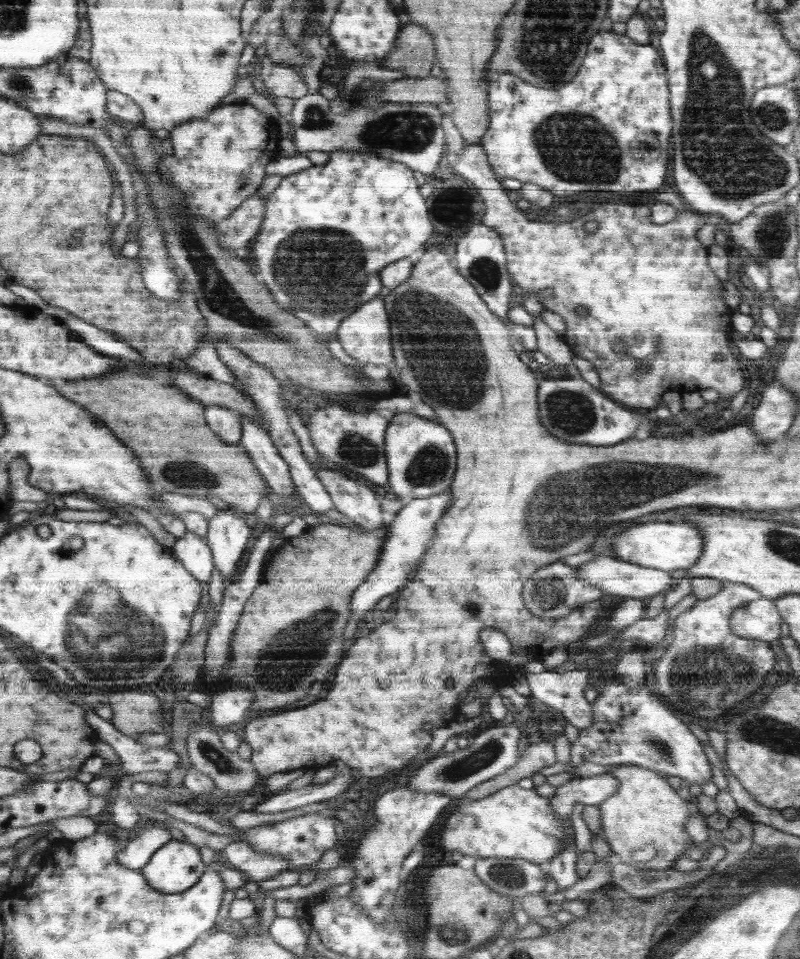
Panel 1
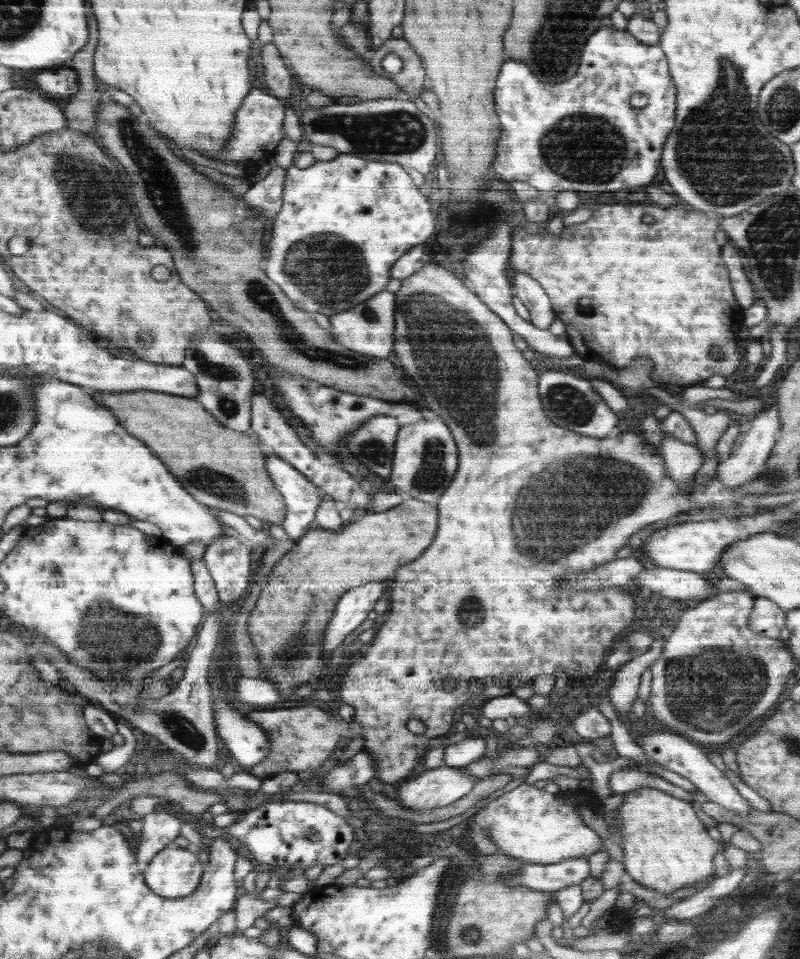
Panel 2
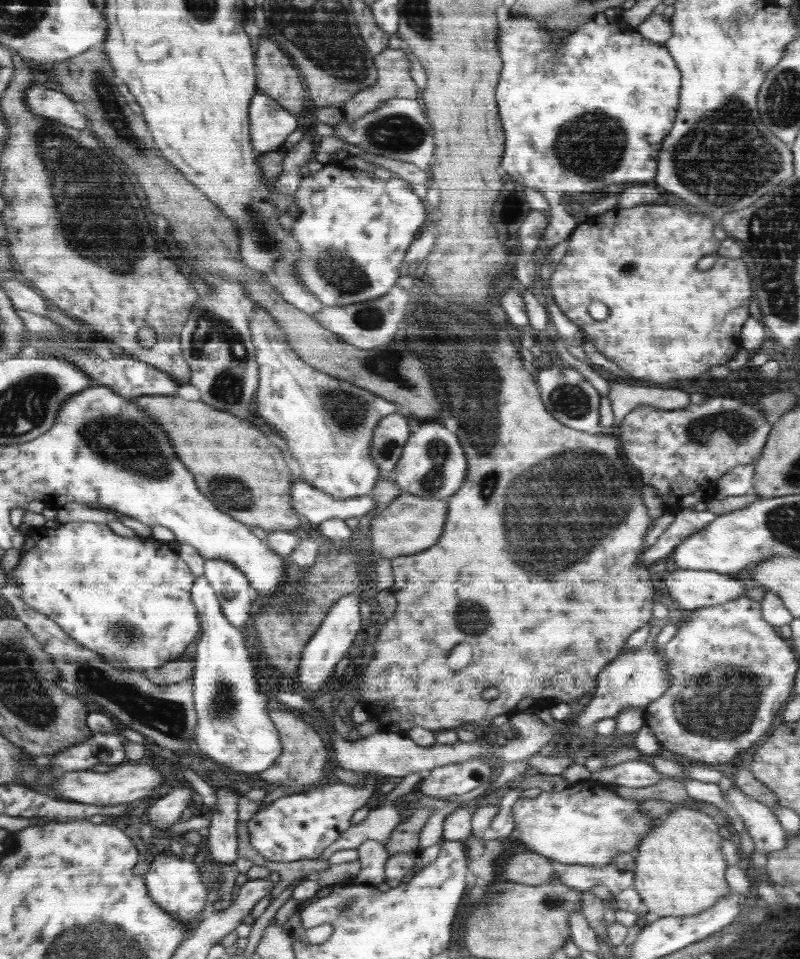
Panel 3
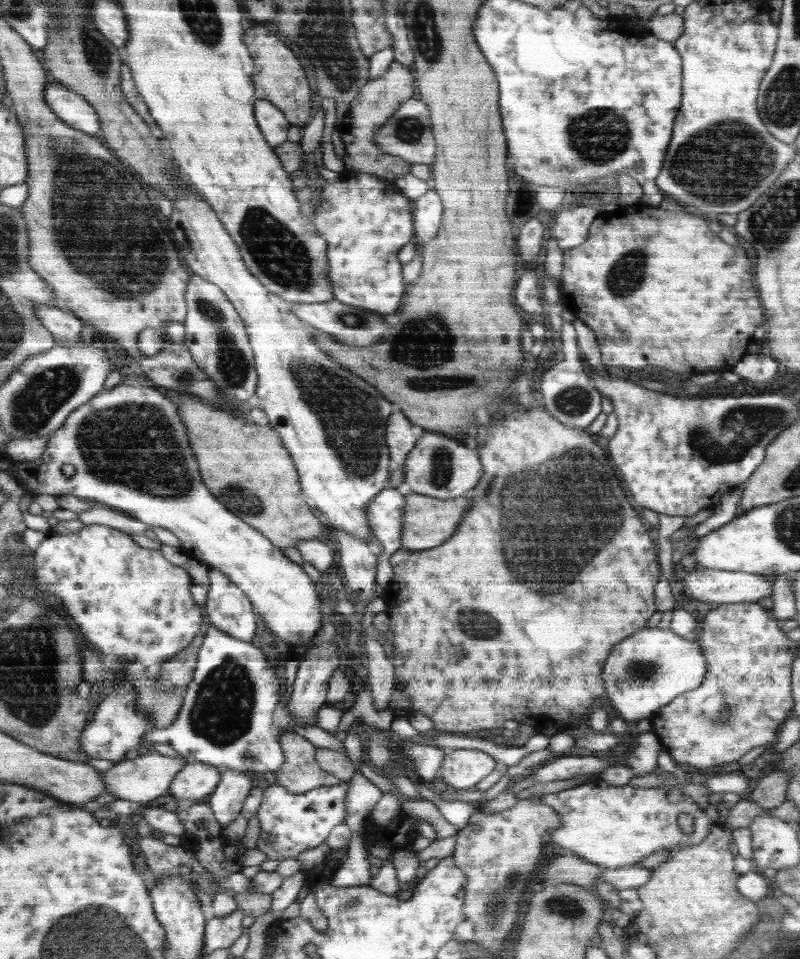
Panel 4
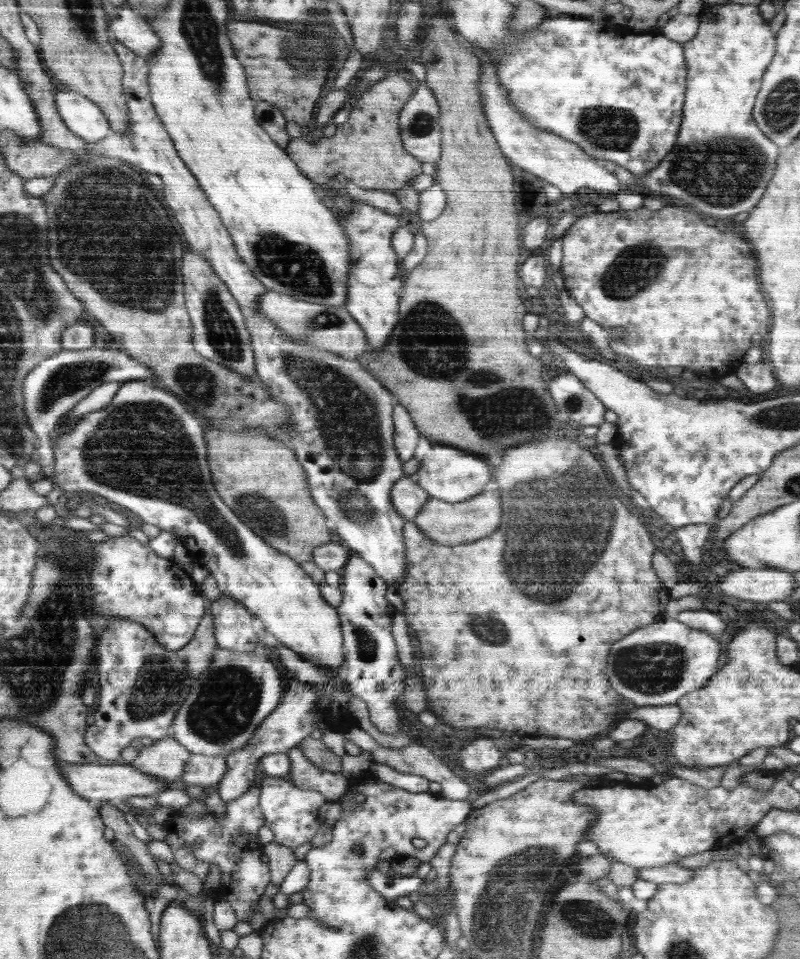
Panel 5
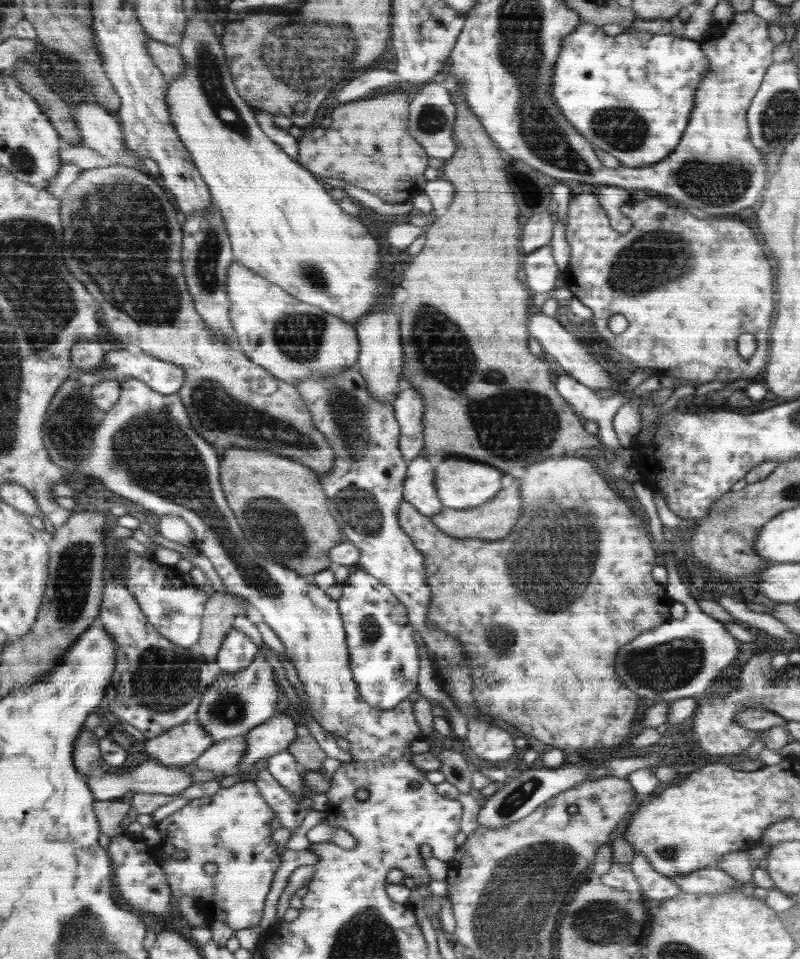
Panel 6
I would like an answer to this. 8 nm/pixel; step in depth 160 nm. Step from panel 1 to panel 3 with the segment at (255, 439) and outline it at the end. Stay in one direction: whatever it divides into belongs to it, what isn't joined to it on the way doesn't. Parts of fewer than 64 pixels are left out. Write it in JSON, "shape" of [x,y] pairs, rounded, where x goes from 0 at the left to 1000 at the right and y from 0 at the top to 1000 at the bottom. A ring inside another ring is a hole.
{"shape":[[[369,497],[365,509],[366,531],[390,546],[400,546],[414,540],[448,540],[468,530],[465,516],[426,520]]]}

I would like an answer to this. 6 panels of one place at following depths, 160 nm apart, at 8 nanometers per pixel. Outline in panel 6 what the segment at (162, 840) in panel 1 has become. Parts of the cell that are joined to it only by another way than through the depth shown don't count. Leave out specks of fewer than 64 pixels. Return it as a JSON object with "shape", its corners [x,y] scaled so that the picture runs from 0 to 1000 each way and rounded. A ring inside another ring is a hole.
{"shape":[[[300,765],[298,769],[283,771],[283,773],[273,773],[263,778],[251,789],[248,789],[239,798],[240,802],[265,803],[270,809],[283,808],[284,804],[294,802],[300,797],[303,789],[308,788],[308,767],[309,765]]]}

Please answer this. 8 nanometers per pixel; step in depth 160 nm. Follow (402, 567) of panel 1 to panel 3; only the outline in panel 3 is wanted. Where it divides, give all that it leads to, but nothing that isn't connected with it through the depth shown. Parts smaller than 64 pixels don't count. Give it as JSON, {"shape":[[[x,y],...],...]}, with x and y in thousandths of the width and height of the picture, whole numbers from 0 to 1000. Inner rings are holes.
{"shape":[[[448,614],[428,623],[413,636],[386,673],[381,675],[370,705],[376,718],[380,717],[384,724],[405,716],[405,711],[418,701],[418,694],[428,688],[428,684],[433,682],[435,676],[439,676],[438,672],[445,666],[445,661],[450,658],[450,626],[453,624],[450,618],[451,614]]]}

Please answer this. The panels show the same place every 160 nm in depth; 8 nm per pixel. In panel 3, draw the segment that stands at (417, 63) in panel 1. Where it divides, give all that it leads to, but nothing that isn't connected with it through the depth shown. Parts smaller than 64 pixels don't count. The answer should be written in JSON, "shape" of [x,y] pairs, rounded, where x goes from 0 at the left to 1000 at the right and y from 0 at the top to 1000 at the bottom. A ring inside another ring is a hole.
{"shape":[[[480,51],[466,60],[471,70],[471,86],[456,92],[428,111],[435,127],[465,117],[491,102],[520,103],[520,88],[513,79],[510,58],[500,51]]]}

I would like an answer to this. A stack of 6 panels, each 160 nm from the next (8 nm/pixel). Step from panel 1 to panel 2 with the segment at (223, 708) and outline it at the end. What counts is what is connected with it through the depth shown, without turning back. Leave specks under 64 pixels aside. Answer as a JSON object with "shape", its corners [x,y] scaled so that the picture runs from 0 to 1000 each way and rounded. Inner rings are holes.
{"shape":[[[300,706],[295,709],[293,722],[295,722],[293,724],[295,732],[313,734],[316,737],[335,736],[344,732],[358,730],[349,724],[349,719],[345,719],[340,713],[335,713],[329,708]]]}

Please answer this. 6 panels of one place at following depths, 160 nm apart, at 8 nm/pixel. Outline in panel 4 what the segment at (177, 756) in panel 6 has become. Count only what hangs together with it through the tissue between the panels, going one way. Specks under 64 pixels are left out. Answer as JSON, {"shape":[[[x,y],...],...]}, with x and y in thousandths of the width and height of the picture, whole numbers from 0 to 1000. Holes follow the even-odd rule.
{"shape":[[[186,783],[184,786],[173,787],[165,792],[158,791],[155,795],[144,796],[140,801],[126,807],[126,812],[135,828],[141,828],[150,834],[168,834],[180,837],[209,827],[216,811],[231,801],[235,795],[238,792],[229,788],[218,791],[196,783]]]}

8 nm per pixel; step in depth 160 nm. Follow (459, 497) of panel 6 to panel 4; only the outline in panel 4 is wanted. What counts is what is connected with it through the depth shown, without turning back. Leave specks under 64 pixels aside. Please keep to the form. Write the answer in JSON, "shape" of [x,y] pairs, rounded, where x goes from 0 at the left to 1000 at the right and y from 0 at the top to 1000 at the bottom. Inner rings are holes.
{"shape":[[[529,449],[526,459],[518,464],[504,485],[505,508],[515,514],[553,521],[584,517],[604,495],[600,481],[598,473],[593,469],[585,469],[580,463],[575,463],[575,459],[570,461],[548,449]]]}

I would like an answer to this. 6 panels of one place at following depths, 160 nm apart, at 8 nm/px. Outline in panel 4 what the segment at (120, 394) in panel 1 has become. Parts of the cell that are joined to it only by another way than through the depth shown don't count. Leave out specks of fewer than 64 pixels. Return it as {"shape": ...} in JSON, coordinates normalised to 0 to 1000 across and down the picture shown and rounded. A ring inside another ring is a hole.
{"shape":[[[248,417],[225,419],[223,432],[228,432],[228,440],[233,440],[233,448],[238,448],[238,465],[243,465],[243,473],[248,473],[253,498],[258,498],[258,507],[268,511],[268,519],[273,519],[273,523],[279,525],[298,537],[298,540],[326,554],[345,569],[369,570],[376,563],[400,561],[401,555],[408,551],[406,543],[378,515],[375,495],[371,493],[366,477],[361,469],[358,469],[345,448],[336,443],[310,441],[286,428],[273,428]]]}

